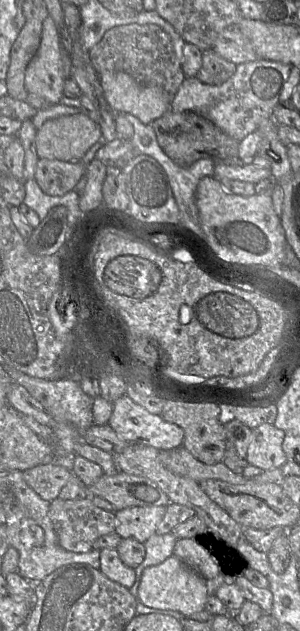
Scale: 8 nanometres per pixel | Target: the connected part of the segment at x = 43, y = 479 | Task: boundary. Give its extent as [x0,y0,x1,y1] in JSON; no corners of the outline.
[23,464,73,502]

